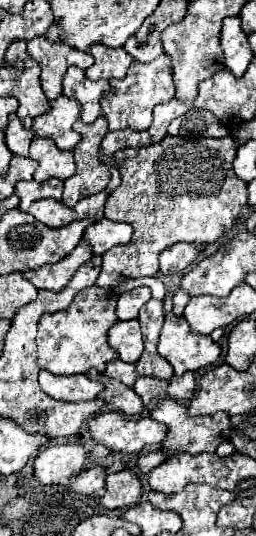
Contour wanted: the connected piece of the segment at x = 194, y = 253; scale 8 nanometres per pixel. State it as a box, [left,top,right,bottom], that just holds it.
[159,243,203,275]

